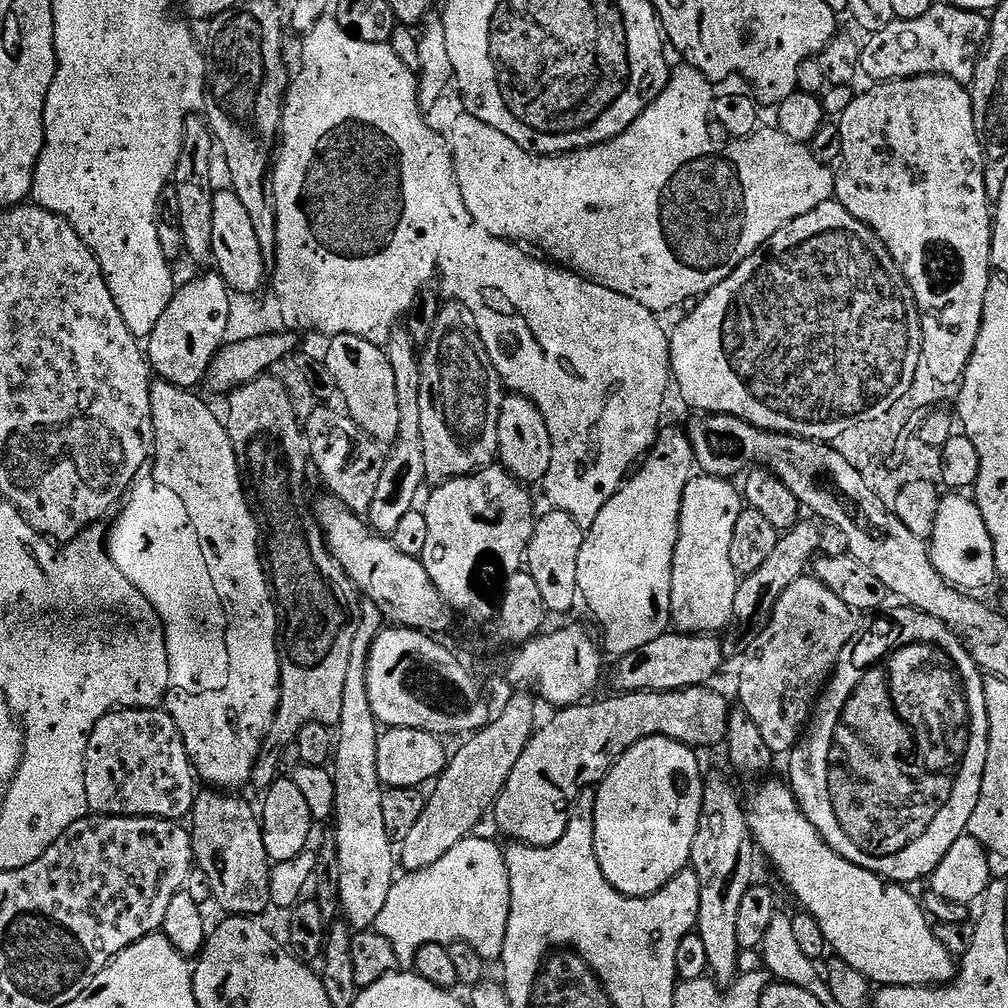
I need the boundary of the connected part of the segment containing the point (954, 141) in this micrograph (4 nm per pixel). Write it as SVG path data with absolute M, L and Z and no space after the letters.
M915 76L913 80L890 80L877 83L869 92L853 95L850 106L838 117L840 124L840 169L835 169L837 204L840 204L858 222L867 226L878 239L884 243L886 250L894 258L900 268L912 298L916 301L916 309L920 311L920 333L922 334L922 364L940 384L959 385L964 379L964 371L968 368L970 358L976 349L980 323L984 317L984 303L988 280L992 277L992 225L994 208L986 194L986 178L984 177L984 147L980 145L980 135L974 126L974 110L972 109L972 93L967 87L954 82L948 76Z

